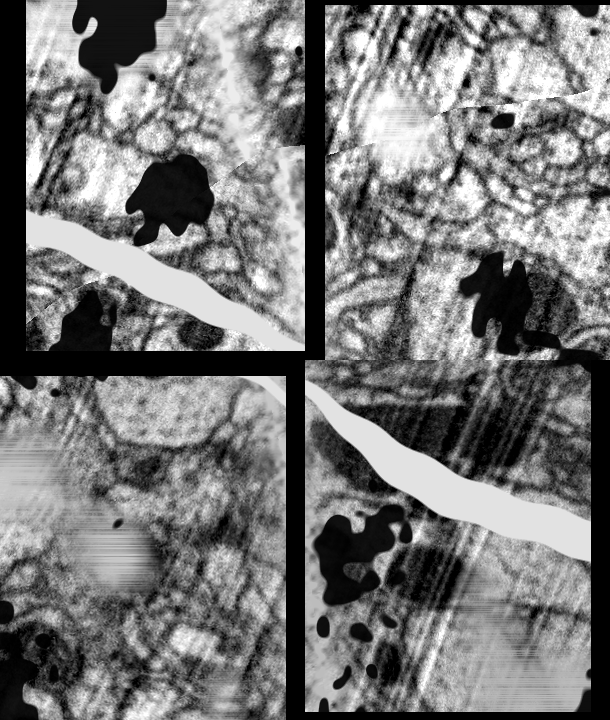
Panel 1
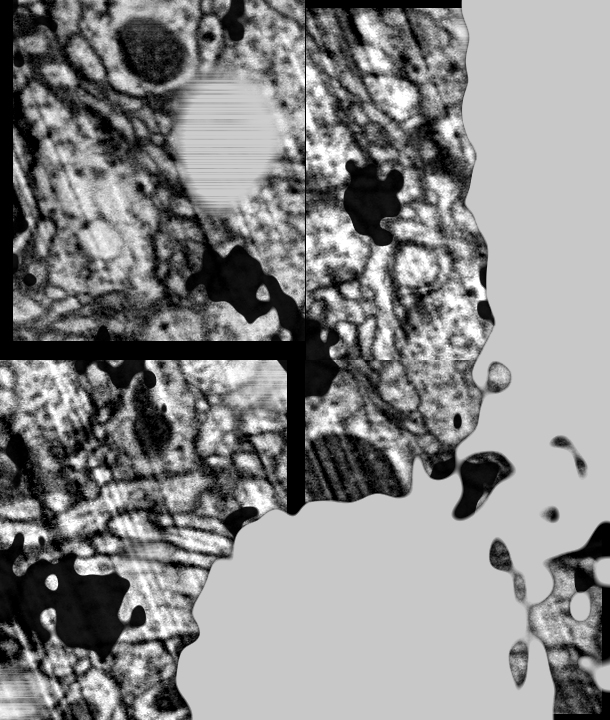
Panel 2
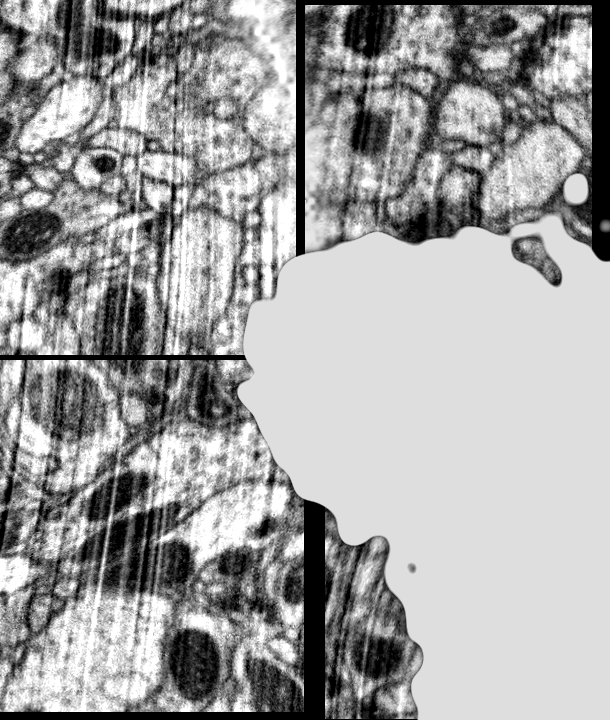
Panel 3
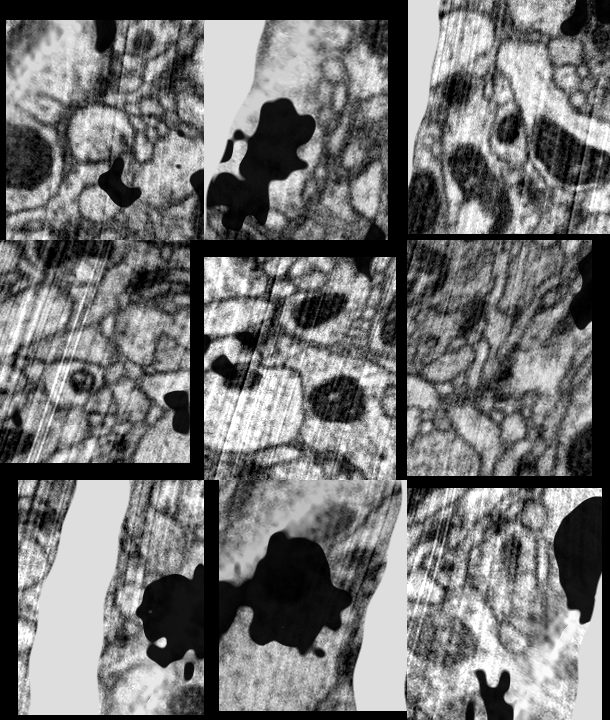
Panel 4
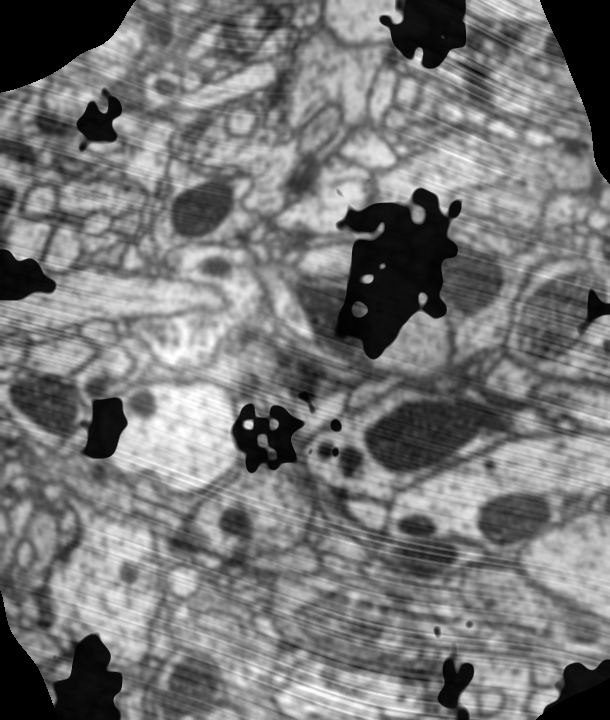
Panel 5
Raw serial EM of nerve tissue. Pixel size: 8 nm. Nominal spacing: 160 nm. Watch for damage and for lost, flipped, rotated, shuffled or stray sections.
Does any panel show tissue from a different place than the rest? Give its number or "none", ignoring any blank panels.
2

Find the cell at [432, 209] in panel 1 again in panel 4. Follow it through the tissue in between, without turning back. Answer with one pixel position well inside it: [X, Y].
[131, 407]

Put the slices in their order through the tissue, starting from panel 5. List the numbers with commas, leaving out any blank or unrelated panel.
5, 1, 3, 4

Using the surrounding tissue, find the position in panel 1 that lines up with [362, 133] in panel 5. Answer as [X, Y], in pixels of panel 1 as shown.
[505, 164]

